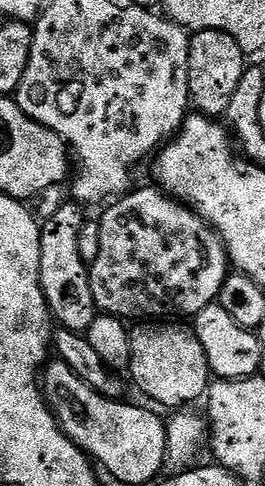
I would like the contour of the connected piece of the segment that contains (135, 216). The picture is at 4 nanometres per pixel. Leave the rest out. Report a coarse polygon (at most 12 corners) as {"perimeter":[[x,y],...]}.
{"perimeter":[[158,186],[116,198],[96,308],[190,320],[229,274],[219,234]]}

